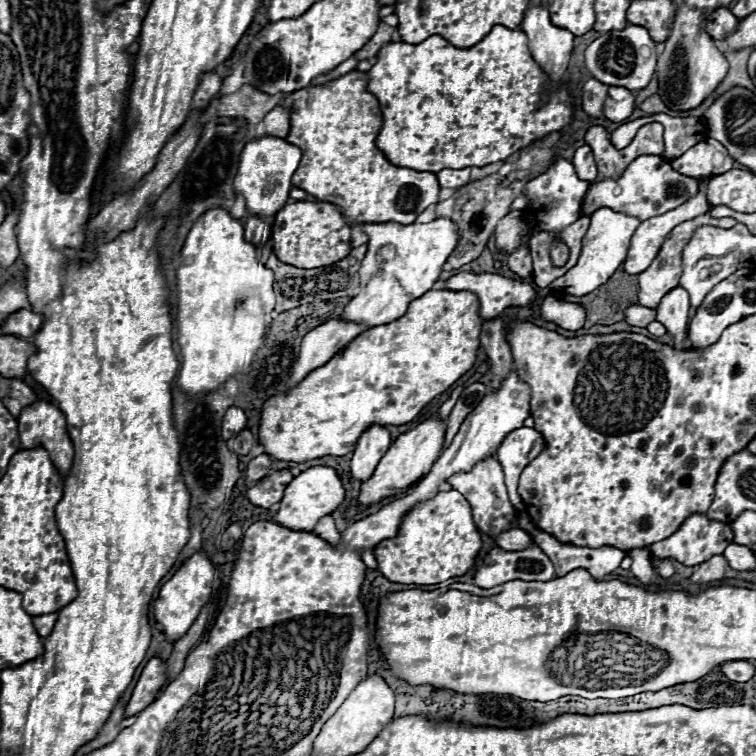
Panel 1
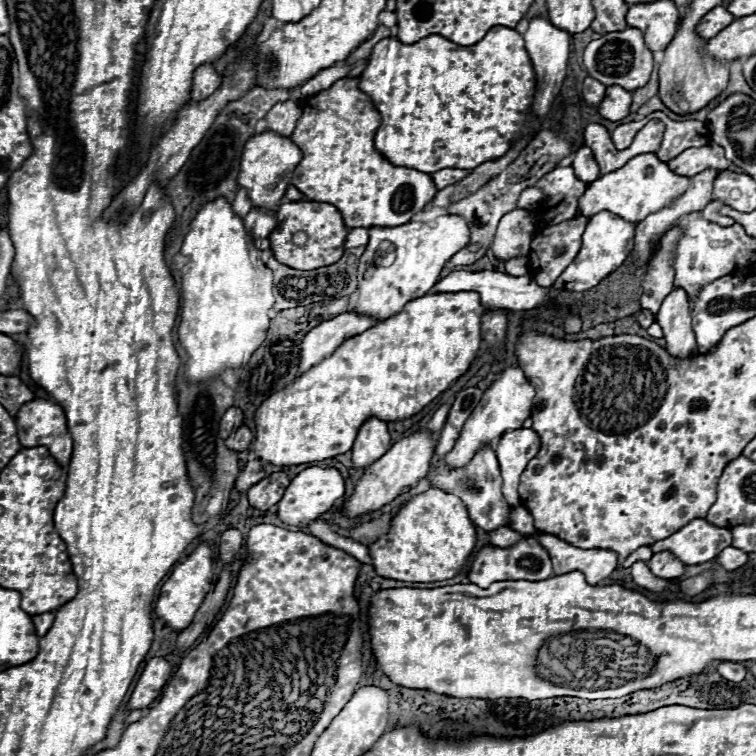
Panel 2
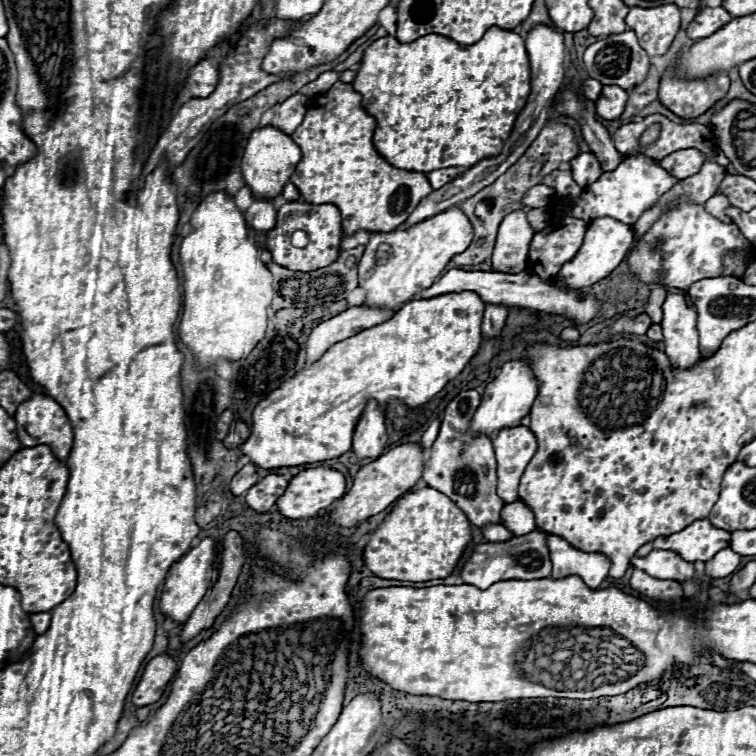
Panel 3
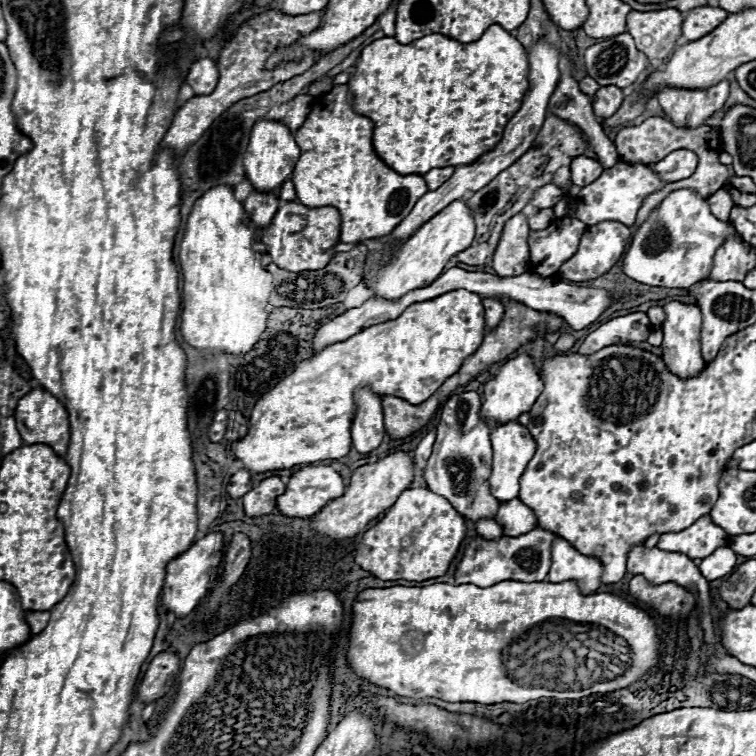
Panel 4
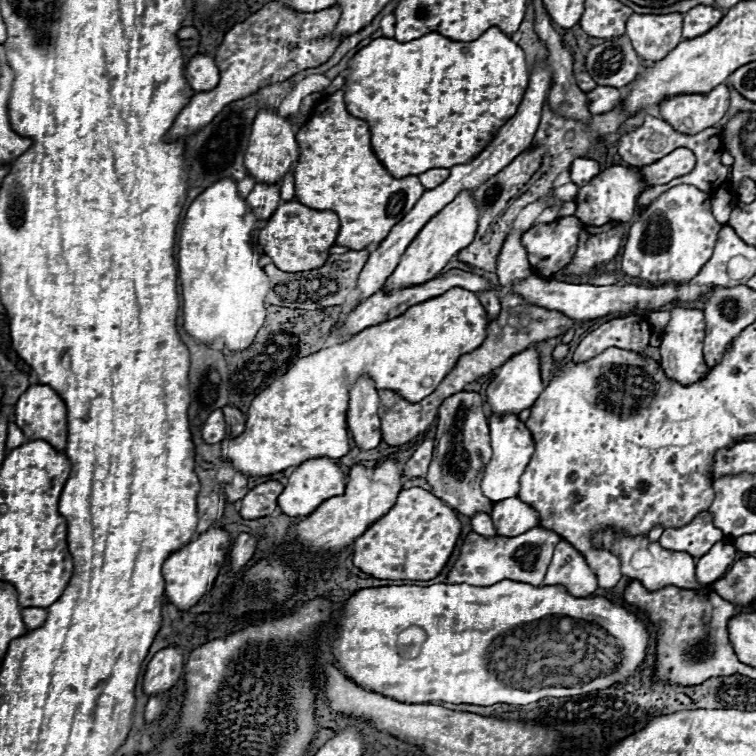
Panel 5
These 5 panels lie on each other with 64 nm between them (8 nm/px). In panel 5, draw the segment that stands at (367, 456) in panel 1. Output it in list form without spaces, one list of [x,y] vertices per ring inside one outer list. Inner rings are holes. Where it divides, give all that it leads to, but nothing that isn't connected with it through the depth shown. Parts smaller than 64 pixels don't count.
[[[366,376],[350,388],[350,408],[348,408],[348,428],[360,450],[372,450],[380,444],[380,418],[378,418],[380,398],[374,382]]]

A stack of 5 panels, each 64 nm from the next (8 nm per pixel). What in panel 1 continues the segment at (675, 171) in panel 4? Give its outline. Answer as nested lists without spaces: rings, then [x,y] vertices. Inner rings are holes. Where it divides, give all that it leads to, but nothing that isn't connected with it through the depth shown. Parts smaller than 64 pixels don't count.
[[[712,138],[698,142],[698,146],[692,146],[686,154],[672,160],[674,170],[690,176],[690,178],[702,178],[712,174],[722,174],[730,170],[734,164],[734,158],[728,154],[728,150],[714,142]],[[722,152],[722,160],[716,160],[716,154]]]

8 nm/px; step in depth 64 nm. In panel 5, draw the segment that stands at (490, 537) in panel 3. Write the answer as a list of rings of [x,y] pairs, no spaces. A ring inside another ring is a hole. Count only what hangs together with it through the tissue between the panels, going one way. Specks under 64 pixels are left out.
[[[476,514],[472,518],[472,530],[480,536],[496,536],[496,528],[488,514]]]

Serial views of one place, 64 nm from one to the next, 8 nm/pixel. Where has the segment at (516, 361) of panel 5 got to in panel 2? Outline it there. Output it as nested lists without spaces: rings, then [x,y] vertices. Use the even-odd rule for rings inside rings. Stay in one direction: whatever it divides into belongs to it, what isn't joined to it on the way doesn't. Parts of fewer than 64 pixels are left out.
[[[504,368],[502,376],[484,392],[480,404],[474,408],[474,412],[466,420],[454,448],[444,456],[444,464],[448,468],[462,468],[474,458],[474,454],[482,446],[490,446],[494,440],[500,440],[502,434],[506,434],[510,428],[514,428],[514,430],[522,428],[524,420],[530,416],[532,398],[534,398],[534,388],[530,386],[530,382],[526,382],[522,370],[520,368]]]

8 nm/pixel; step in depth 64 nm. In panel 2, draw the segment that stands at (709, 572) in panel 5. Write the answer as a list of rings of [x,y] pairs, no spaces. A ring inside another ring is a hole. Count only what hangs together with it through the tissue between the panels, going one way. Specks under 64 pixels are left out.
[[[728,546],[726,550],[722,550],[722,554],[718,554],[718,562],[726,570],[738,570],[738,568],[746,566],[748,560],[750,560],[748,554],[740,548],[734,548],[734,546]]]

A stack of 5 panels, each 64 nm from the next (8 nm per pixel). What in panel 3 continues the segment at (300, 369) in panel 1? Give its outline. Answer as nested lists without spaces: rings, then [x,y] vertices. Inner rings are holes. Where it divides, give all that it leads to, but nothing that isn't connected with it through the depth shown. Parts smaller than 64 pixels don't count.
[[[356,306],[340,312],[338,316],[318,324],[306,342],[306,364],[314,364],[316,360],[322,358],[326,350],[330,350],[334,344],[370,328],[376,324],[386,322],[392,318],[396,310],[380,310],[380,308],[366,308],[366,306]]]

